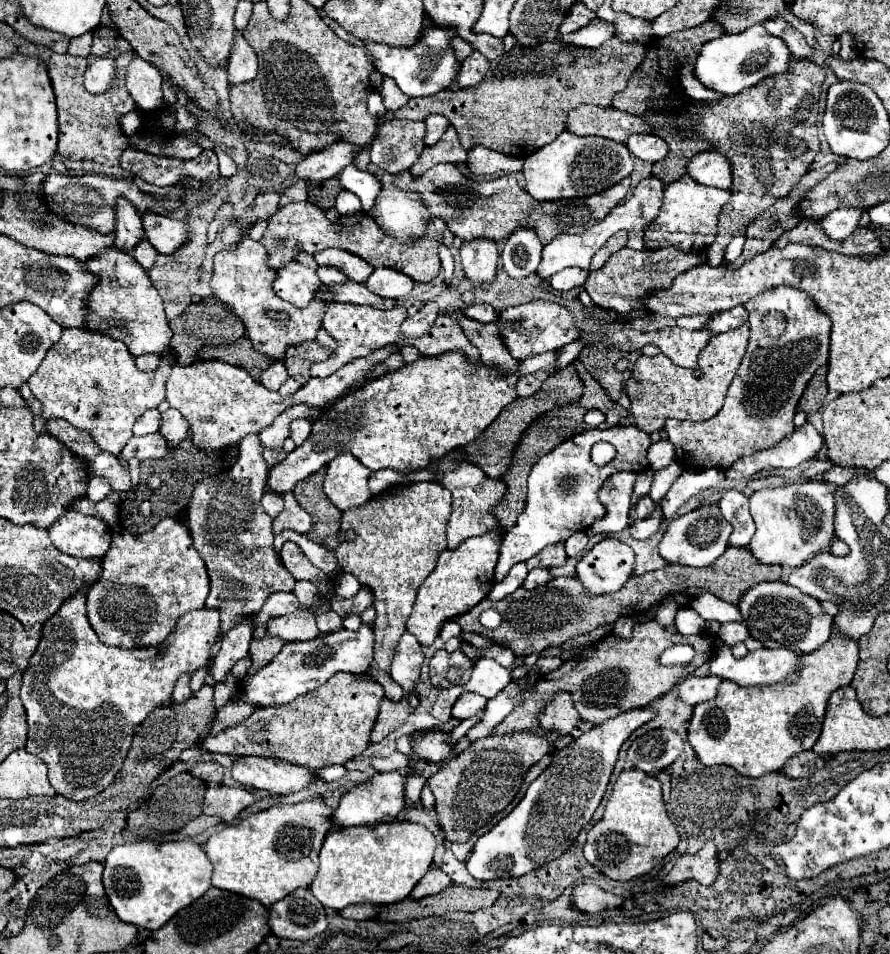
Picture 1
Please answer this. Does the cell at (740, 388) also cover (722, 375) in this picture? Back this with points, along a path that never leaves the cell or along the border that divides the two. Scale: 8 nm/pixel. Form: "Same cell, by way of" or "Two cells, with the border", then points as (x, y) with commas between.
Two cells, with the border (693, 422), (706, 421), (713, 418), (724, 405), (728, 388), (746, 353), (749, 342), (749, 328)

